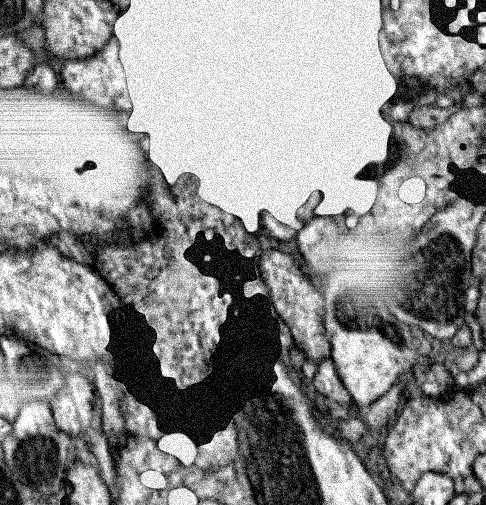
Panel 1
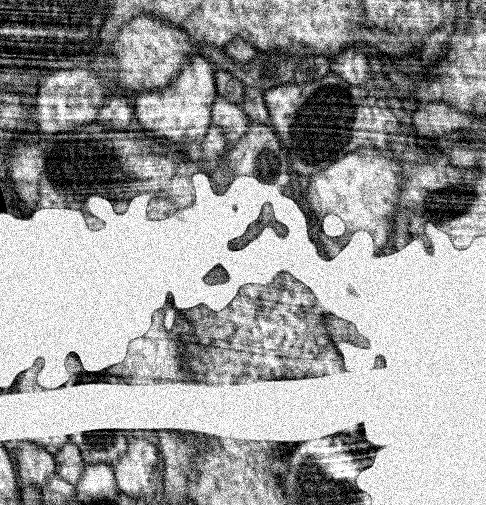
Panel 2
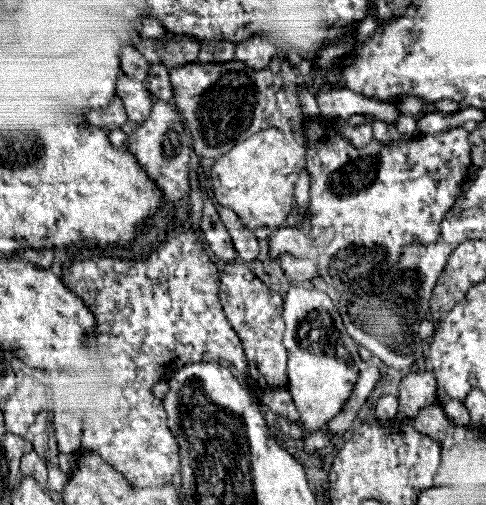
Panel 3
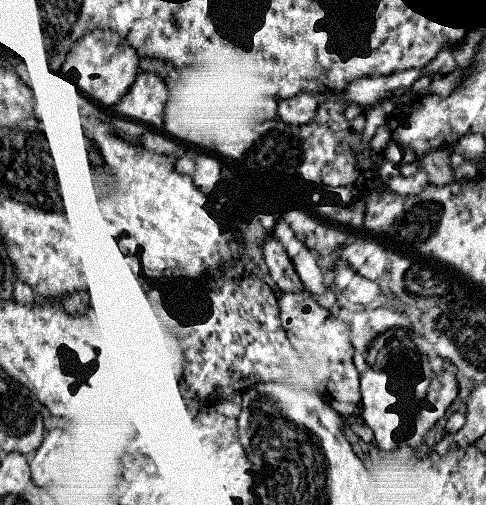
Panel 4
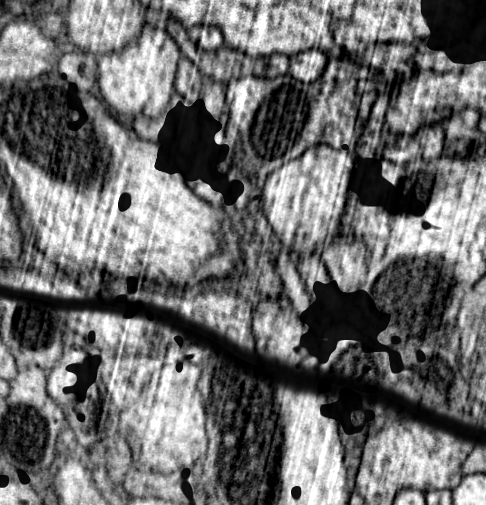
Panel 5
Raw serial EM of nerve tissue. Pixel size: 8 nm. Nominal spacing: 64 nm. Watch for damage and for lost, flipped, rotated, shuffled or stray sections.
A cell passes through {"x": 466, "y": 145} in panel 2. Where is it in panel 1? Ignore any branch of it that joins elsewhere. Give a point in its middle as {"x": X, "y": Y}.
{"x": 402, "y": 111}

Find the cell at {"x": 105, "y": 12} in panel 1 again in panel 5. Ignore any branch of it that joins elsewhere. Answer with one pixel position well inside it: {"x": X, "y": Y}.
{"x": 95, "y": 23}

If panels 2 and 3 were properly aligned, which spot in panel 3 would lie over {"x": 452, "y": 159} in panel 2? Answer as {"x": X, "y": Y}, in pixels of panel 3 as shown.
{"x": 353, "y": 138}

